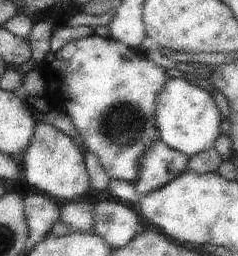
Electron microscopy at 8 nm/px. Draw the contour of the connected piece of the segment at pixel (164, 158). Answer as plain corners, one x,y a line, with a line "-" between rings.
160,140
153,142
141,156
139,178
132,183
137,194
147,194
183,174
188,170
189,158
190,156
169,148

